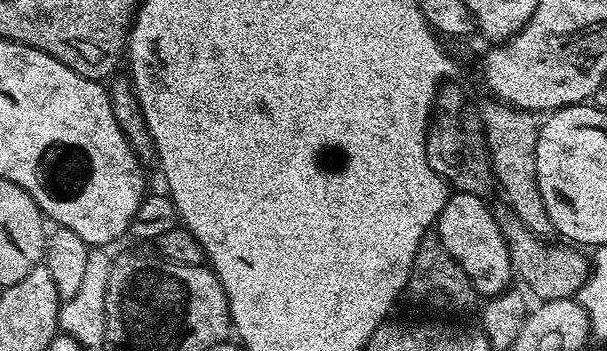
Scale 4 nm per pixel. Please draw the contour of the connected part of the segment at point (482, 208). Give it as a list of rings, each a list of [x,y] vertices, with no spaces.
[[[452,193],[447,199],[445,208],[441,208],[437,223],[437,237],[445,252],[461,264],[465,276],[473,284],[476,295],[486,300],[505,293],[512,285],[513,271],[509,260],[509,248],[505,236],[495,219],[495,211],[476,194]]]

